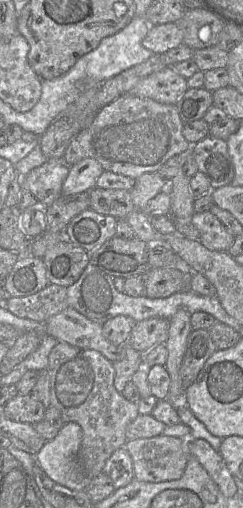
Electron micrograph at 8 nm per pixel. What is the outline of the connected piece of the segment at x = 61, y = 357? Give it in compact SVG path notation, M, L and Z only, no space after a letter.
M57 342L49 354L47 370L49 373L50 405L60 411L63 423L75 422L82 429L82 441L77 460L89 478L103 472L106 461L128 441L126 429L139 415L138 406L124 398L114 387L115 370L113 362L100 352L81 349L65 342Z

